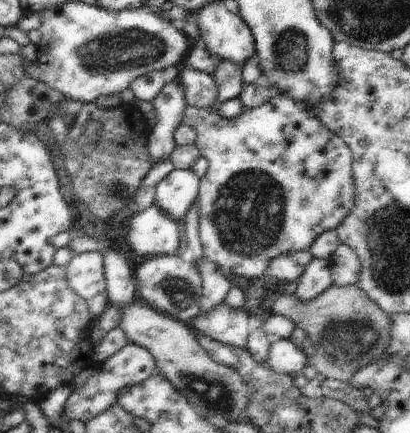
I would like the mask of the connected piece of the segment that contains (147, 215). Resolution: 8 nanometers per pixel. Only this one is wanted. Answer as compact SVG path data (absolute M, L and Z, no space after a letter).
M152 203L148 209L134 215L126 241L130 249L140 257L176 255L180 241L178 221L162 211L156 203Z

